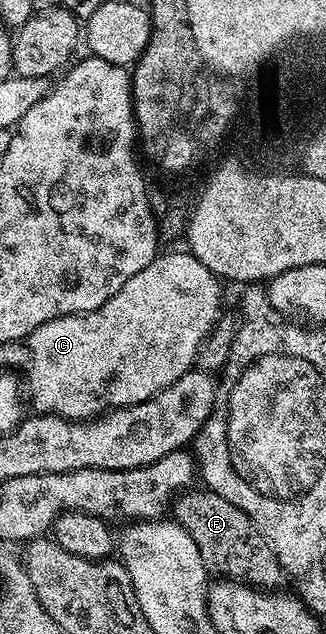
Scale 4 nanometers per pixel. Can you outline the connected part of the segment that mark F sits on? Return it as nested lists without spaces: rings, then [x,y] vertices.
[[[192,487],[180,492],[173,502],[174,520],[189,531],[193,543],[197,543],[197,551],[201,551],[201,559],[212,574],[223,579],[242,581],[245,585],[253,585],[264,591],[279,591],[288,584],[289,578],[284,573],[277,555],[273,555],[273,547],[265,539],[265,535],[241,511],[241,507],[233,507],[229,499],[221,499],[212,489]]]

